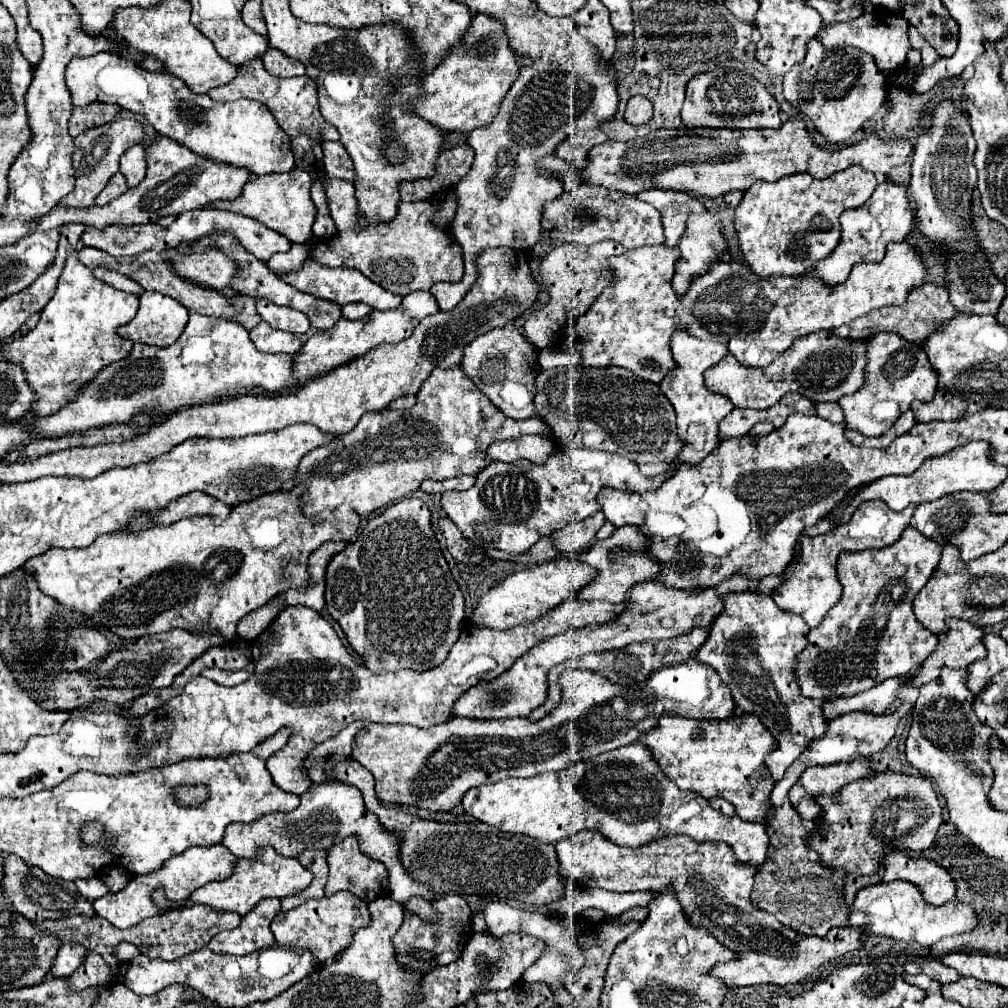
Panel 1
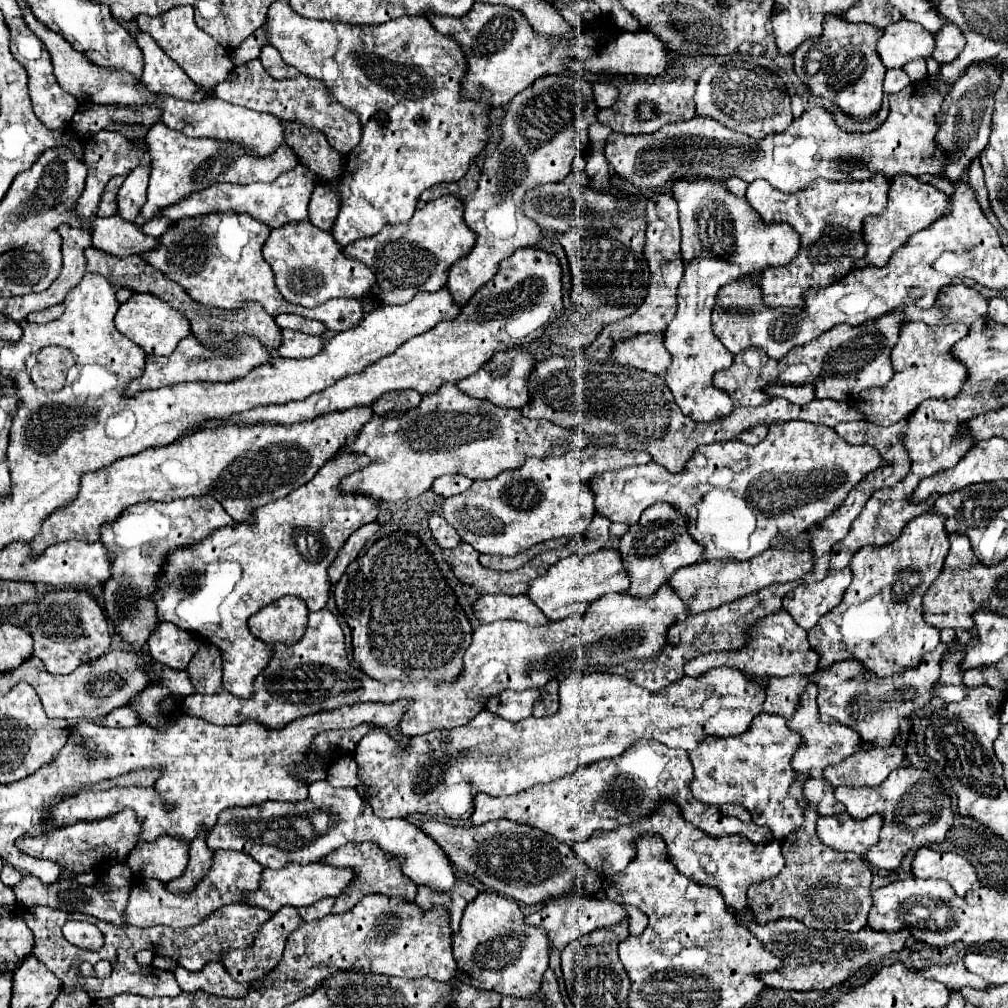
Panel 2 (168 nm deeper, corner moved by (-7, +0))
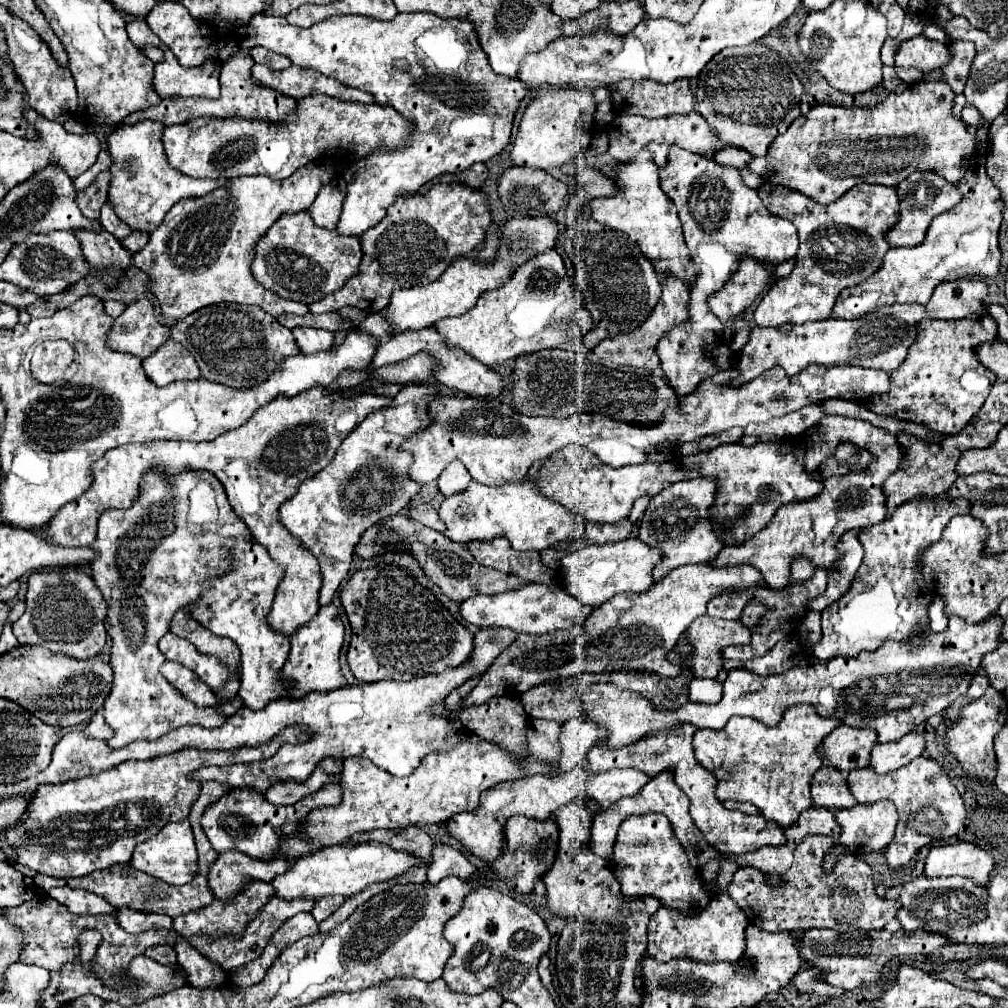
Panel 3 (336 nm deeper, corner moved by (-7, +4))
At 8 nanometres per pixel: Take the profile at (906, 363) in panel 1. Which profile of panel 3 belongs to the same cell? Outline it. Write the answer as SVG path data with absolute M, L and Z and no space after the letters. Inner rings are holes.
M978 313L964 319L924 319L920 337L916 337L904 363L890 375L886 401L864 401L868 409L894 419L924 425L936 433L960 433L982 409L996 375L976 357L976 347L998 339L998 323L990 313Z

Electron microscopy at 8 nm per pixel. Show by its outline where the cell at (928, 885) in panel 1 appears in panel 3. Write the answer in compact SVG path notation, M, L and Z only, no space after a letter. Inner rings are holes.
M974 843L934 847L926 859L926 877L968 877L976 885L986 885L994 869L994 857Z

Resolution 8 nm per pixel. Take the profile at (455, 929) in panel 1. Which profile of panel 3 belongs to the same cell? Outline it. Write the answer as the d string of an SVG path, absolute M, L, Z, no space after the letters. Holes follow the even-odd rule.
M434 845L432 863L428 865L430 883L438 883L450 875L470 881L472 873L474 873L474 865L458 849L454 849L450 845Z

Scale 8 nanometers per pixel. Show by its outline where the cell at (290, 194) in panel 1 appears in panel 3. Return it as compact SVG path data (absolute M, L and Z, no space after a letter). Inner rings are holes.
M144 119L136 125L120 125L108 135L108 153L112 157L110 169L110 187L108 187L108 203L116 211L118 219L124 221L132 231L152 233L162 221L164 215L172 209L172 205L186 197L202 197L218 187L218 181L208 179L192 179L176 173L166 161L166 153L162 147L162 131L164 125L158 121Z

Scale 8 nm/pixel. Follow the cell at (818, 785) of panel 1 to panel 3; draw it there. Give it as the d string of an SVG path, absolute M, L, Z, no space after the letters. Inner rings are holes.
M908 733L892 743L878 743L872 749L870 767L876 773L888 773L908 765L912 759L920 757L926 749L926 739L922 733Z

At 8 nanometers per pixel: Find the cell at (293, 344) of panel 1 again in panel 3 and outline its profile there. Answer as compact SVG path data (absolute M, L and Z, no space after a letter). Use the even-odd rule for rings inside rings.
M294 327L292 333L302 353L320 353L320 351L330 351L334 347L334 333L330 331L312 327Z

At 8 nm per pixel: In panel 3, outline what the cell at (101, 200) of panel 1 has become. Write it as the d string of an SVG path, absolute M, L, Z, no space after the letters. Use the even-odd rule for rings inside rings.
M100 171L90 187L76 191L76 203L84 217L88 217L88 219L100 217L100 207L108 199L108 183L110 183L110 173Z

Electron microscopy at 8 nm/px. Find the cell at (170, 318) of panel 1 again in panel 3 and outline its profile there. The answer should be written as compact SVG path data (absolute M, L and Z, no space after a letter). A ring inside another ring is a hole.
M140 299L128 305L126 311L114 319L106 345L112 351L146 359L160 347L160 343L168 341L168 337L170 329L156 321L152 303L148 299Z

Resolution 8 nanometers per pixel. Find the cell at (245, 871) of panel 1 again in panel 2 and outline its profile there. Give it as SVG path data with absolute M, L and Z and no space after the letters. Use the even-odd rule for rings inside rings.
M286 863L280 869L264 869L258 889L250 891L250 893L244 893L244 903L266 909L270 913L278 911L284 905L304 907L304 905L316 903L320 897L328 897L328 895L336 897L336 895L340 895L350 879L352 879L352 871L336 869L336 867L326 865L326 863L308 863L308 865Z

